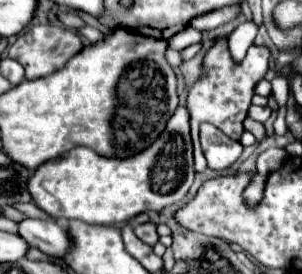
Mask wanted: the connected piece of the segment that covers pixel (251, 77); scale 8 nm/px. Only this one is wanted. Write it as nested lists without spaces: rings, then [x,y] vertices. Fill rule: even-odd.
[[[217,36],[213,40],[213,46],[203,56],[203,76],[195,80],[187,94],[187,110],[191,116],[191,138],[193,138],[193,154],[195,154],[195,170],[205,170],[205,156],[199,146],[199,124],[211,122],[219,130],[223,130],[233,140],[239,140],[243,132],[243,120],[247,118],[247,110],[251,106],[251,98],[255,96],[255,86],[259,80],[265,78],[269,72],[269,58],[271,50],[267,46],[253,44],[247,50],[247,56],[241,62],[235,62],[229,52],[229,36]]]

